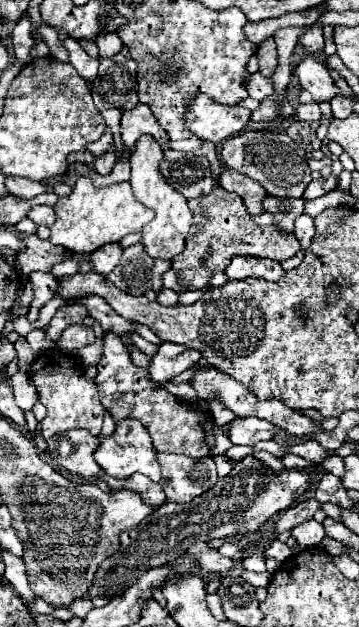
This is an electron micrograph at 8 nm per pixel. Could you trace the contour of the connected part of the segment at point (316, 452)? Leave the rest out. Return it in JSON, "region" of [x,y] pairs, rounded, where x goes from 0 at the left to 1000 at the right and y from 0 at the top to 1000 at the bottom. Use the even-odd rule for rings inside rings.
{"region":[[[847,705],[847,708],[825,708],[825,711],[813,711],[808,715],[808,721],[819,721],[819,724],[830,724],[830,727],[841,727],[841,730],[852,730],[852,734],[869,734],[869,737],[897,737],[903,730],[914,730],[914,727],[925,727],[930,724],[930,718],[903,718],[891,708],[880,708],[880,705]]]}

